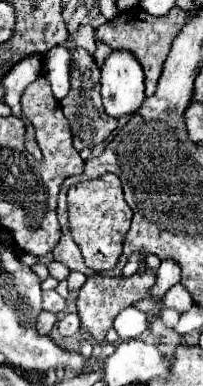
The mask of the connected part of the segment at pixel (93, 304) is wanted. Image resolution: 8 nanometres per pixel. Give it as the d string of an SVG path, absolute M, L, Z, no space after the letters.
M140 270L134 276L128 278L114 278L95 273L88 277L85 284L78 292L76 308L80 314L80 332L90 334L90 338L102 342L106 338L106 332L114 326L114 318L120 314L120 310L132 306L138 300L144 300L150 296L150 288L156 284L156 270Z

